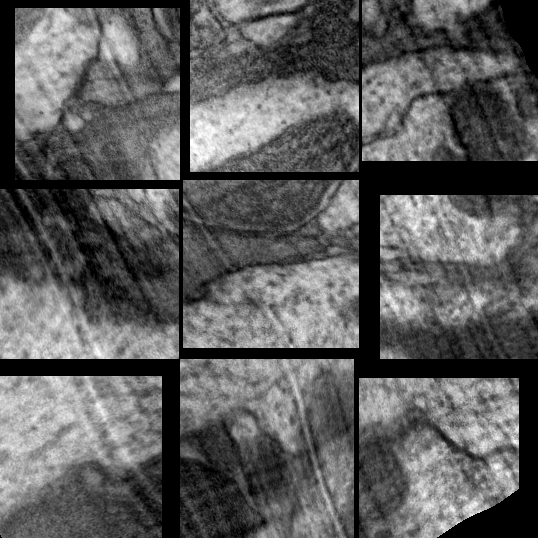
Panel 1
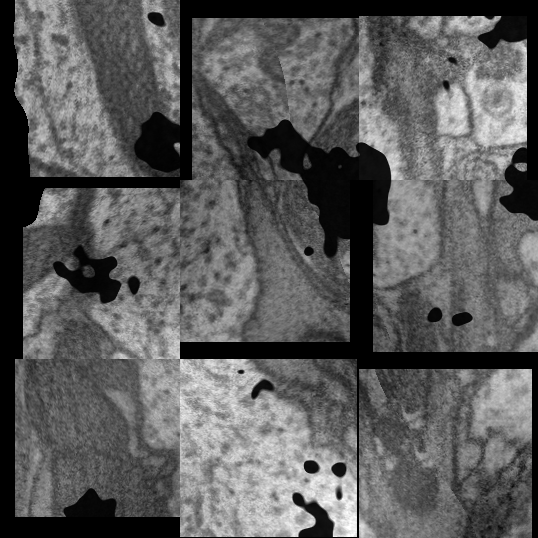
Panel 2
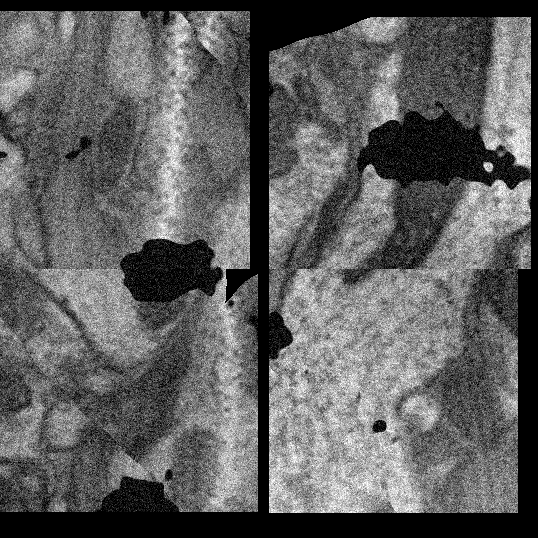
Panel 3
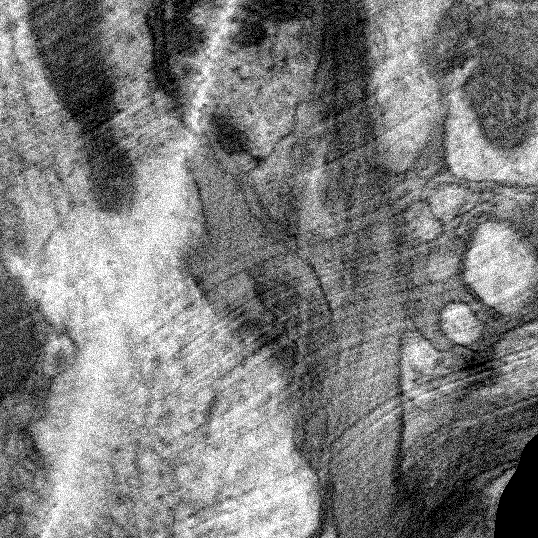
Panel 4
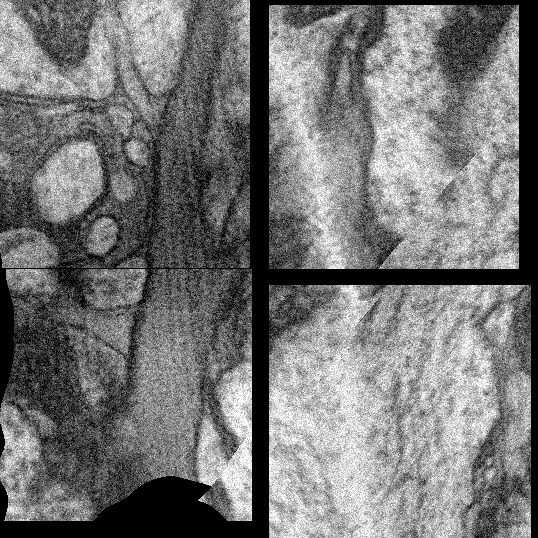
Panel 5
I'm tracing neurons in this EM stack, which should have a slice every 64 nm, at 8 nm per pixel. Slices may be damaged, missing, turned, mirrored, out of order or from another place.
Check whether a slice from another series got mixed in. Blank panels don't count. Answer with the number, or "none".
none

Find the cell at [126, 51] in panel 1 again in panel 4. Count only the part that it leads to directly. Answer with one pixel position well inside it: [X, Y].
[458, 323]

